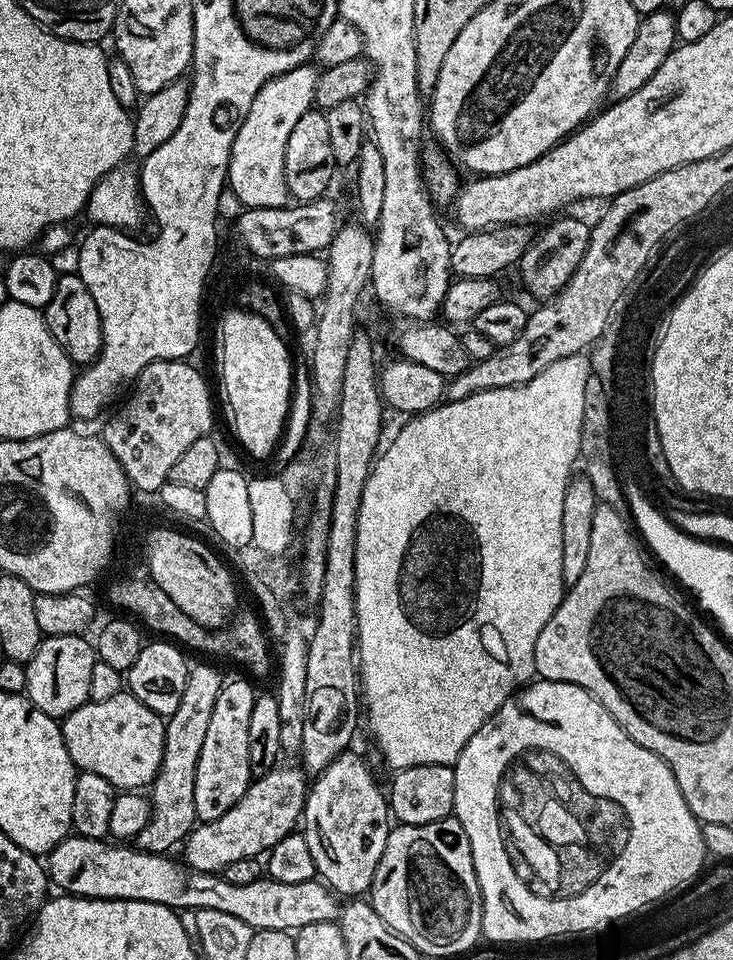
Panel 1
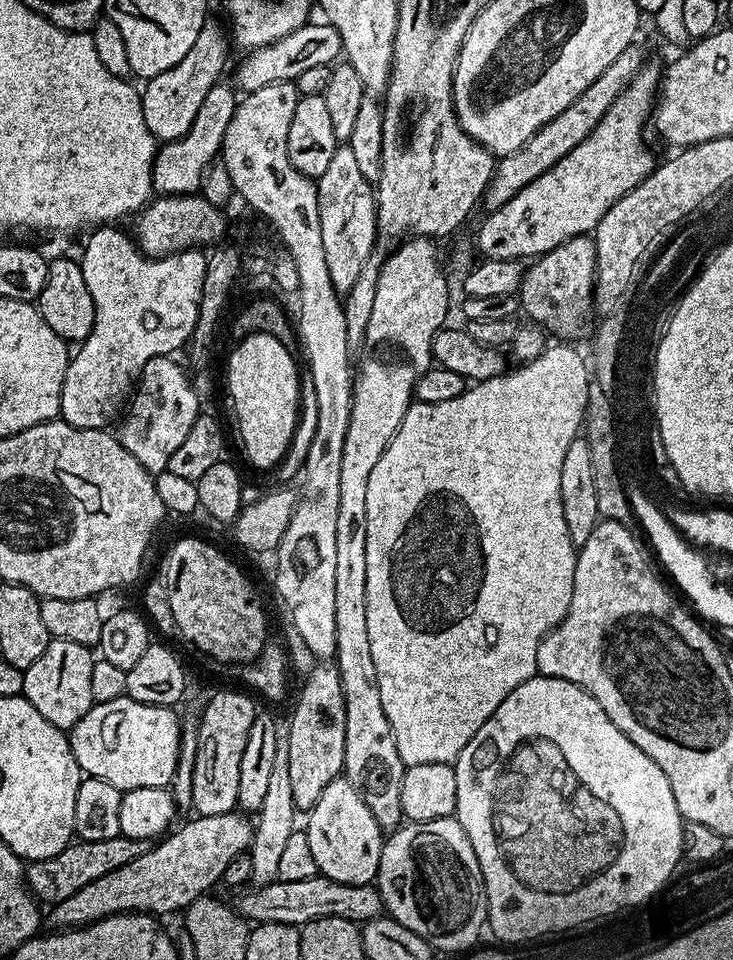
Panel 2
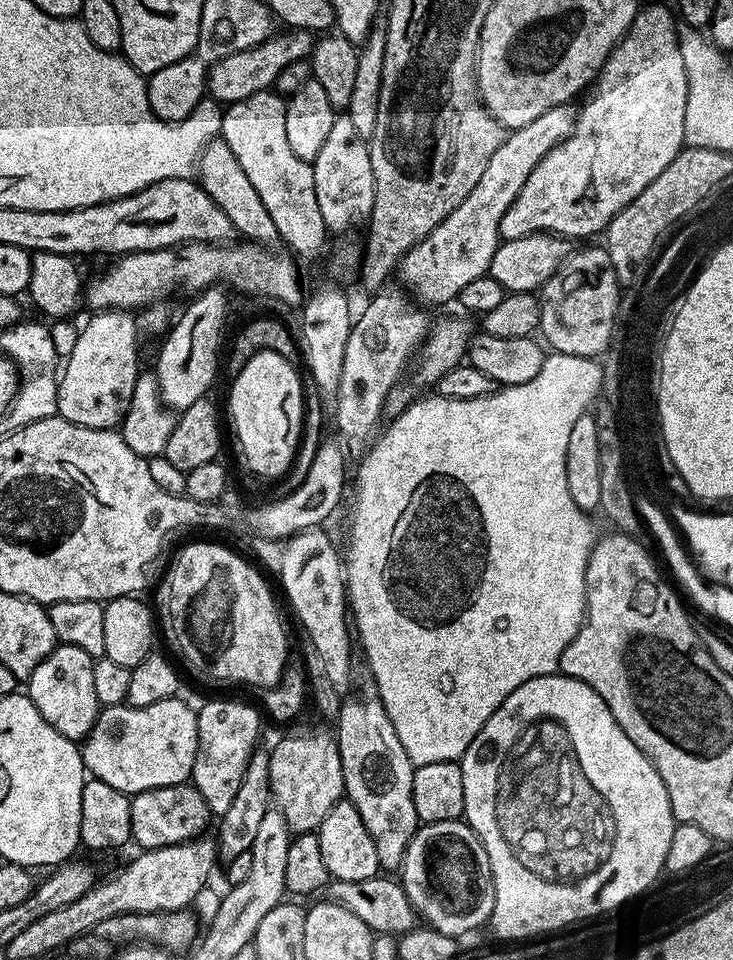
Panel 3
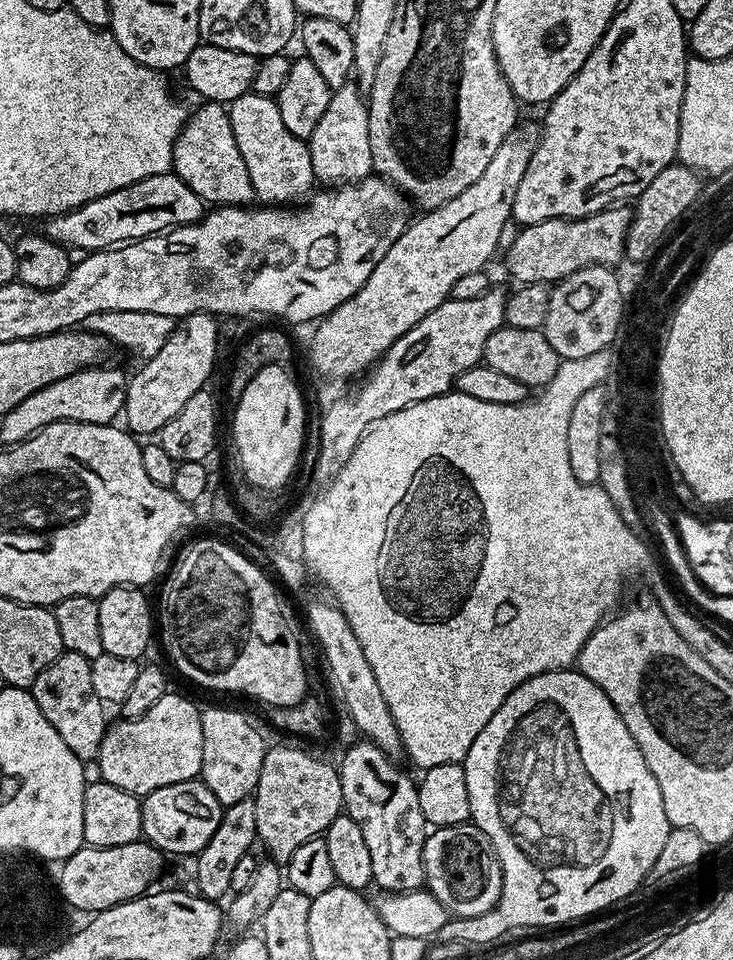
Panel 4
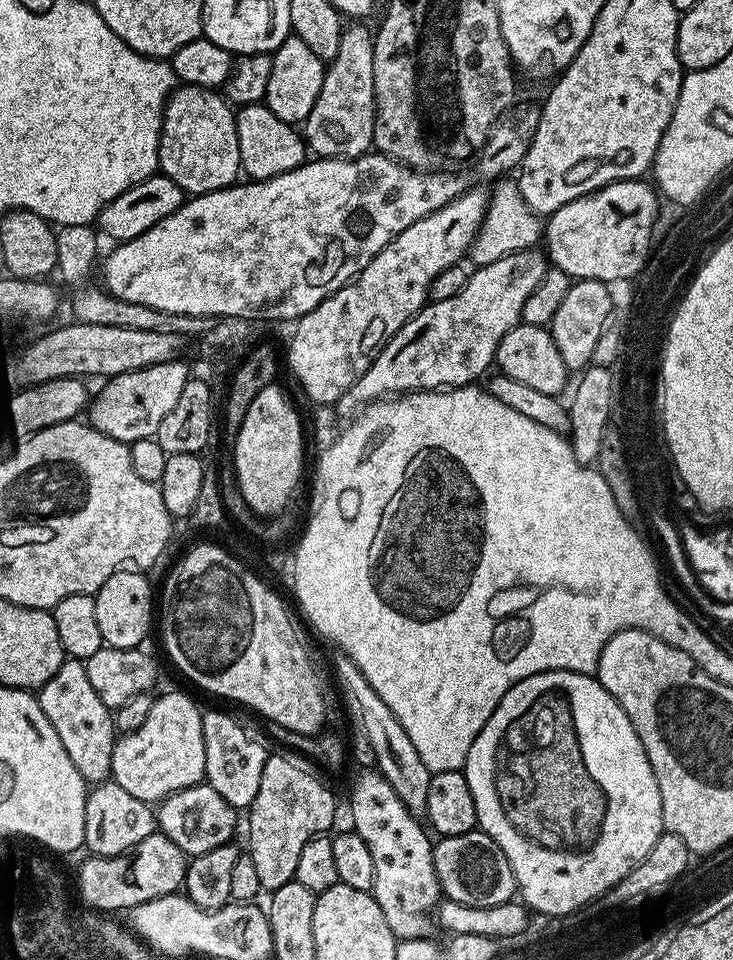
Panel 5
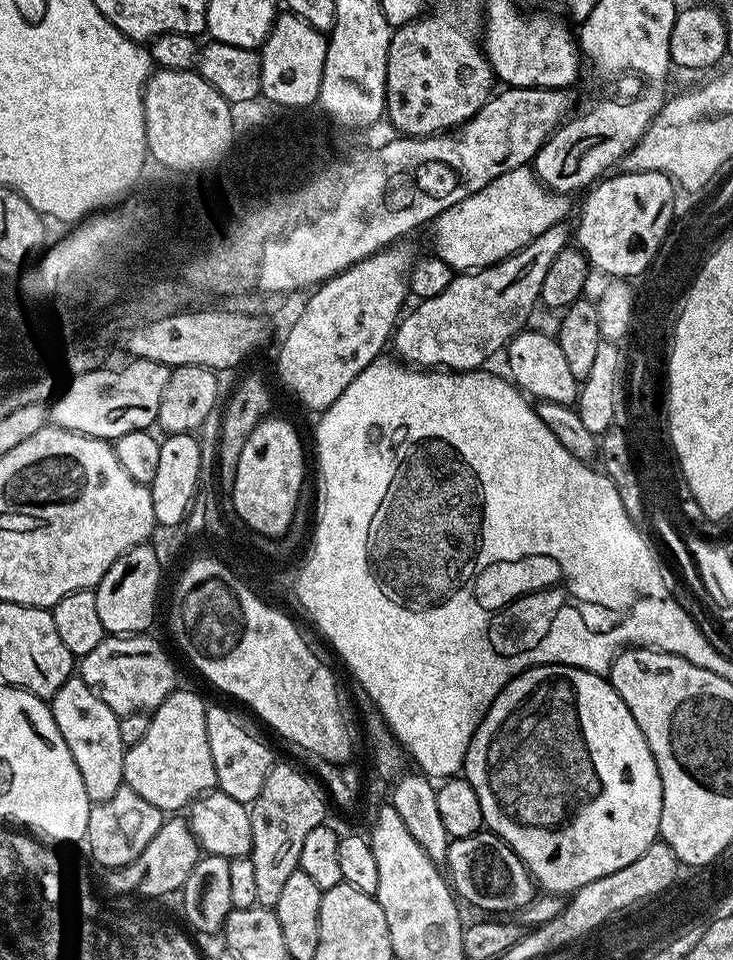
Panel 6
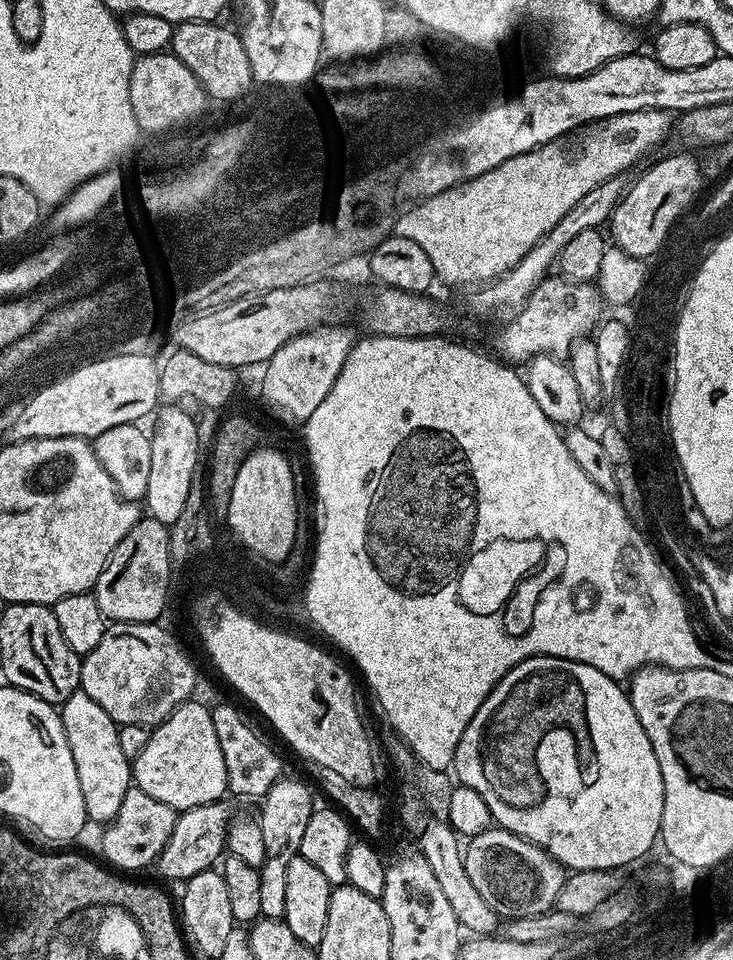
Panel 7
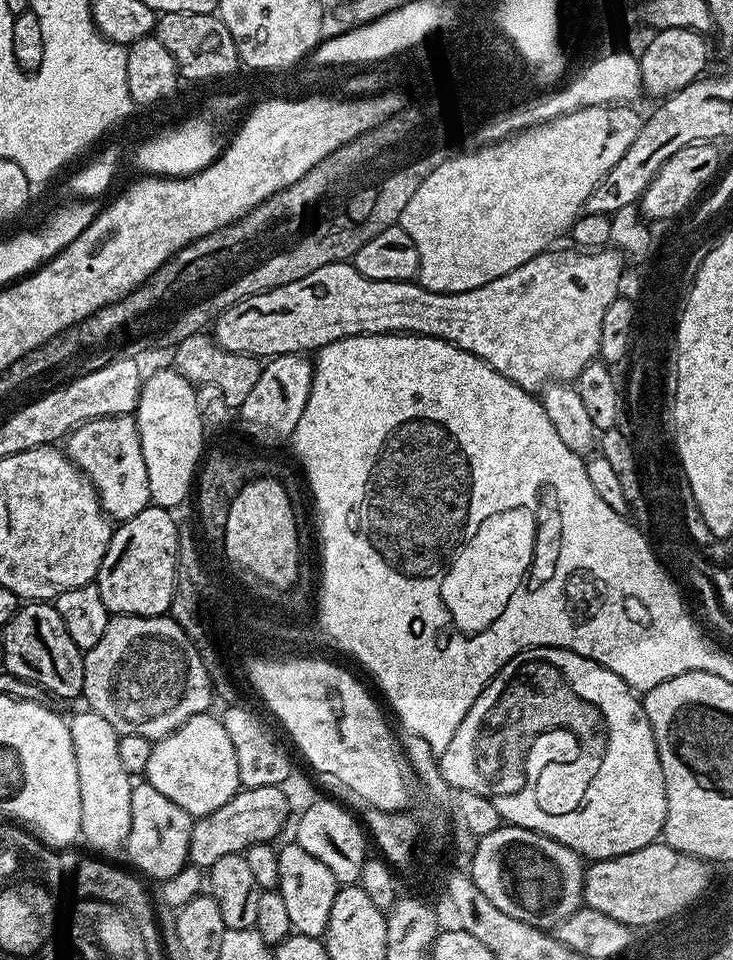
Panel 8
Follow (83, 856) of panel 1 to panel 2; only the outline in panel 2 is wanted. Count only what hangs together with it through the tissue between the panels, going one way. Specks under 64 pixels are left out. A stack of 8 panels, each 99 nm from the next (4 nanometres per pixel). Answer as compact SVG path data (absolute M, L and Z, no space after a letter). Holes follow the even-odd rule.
M317 874L314 878L302 878L302 882L286 882L277 878L270 884L262 884L253 887L251 890L253 892L248 892L241 898L238 912L245 921L255 922L256 924L282 922L283 924L301 926L323 916L333 916L334 918L353 920L355 924L363 926L369 920L378 920L385 915L384 899L380 897L379 887L375 883L343 884L342 882L334 882L330 878Z

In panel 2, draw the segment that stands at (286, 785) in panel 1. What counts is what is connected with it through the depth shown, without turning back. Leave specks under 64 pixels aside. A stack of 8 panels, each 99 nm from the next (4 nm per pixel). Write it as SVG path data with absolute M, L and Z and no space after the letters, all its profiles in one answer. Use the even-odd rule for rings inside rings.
M236 810L213 816L193 815L191 819L186 821L180 829L177 827L169 831L163 839L153 843L148 852L134 858L134 862L126 862L126 866L110 874L102 874L102 878L90 882L90 886L82 886L82 890L70 894L70 898L55 905L51 909L52 920L56 923L55 927L60 930L84 928L94 923L95 920L104 920L107 916L121 914L161 914L160 912L176 911L179 913L200 896L211 893L213 891L211 888L223 881L226 866L230 866L234 858L238 858L251 849L254 824L247 815Z

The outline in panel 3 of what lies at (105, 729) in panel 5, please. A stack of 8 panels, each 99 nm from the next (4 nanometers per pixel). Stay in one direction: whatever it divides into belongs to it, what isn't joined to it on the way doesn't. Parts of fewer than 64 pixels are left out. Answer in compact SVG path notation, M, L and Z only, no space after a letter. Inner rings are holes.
M57 643L56 648L30 674L26 694L34 702L38 714L67 740L83 741L100 717L101 705L94 694L94 657L78 646Z

